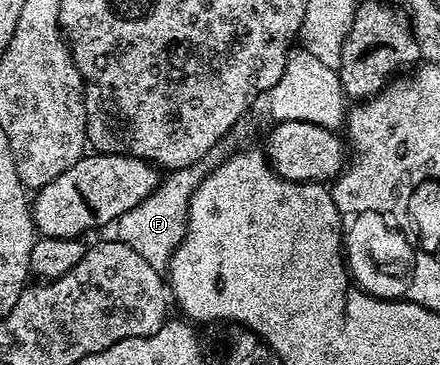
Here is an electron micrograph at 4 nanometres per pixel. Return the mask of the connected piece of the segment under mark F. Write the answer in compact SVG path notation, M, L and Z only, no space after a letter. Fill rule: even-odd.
M245 118L235 123L222 139L214 144L198 163L188 167L171 169L160 181L159 187L144 199L137 208L128 210L126 214L115 221L115 237L124 244L138 251L147 262L155 269L165 271L172 254L185 238L188 229L188 212L190 198L206 176L217 169L223 162L255 142L258 128L252 118Z

